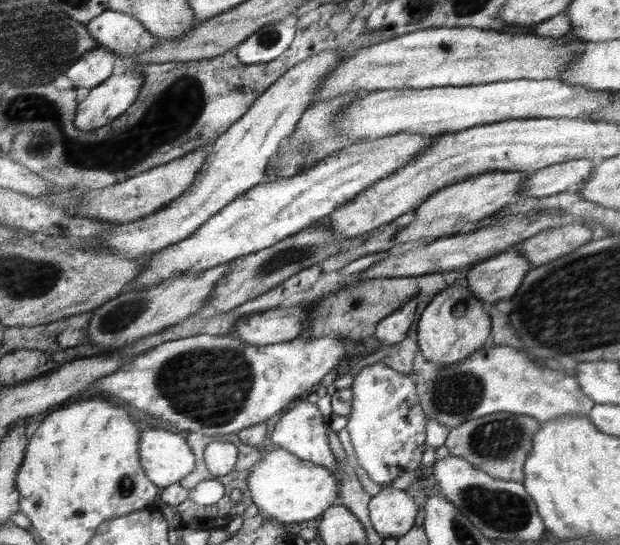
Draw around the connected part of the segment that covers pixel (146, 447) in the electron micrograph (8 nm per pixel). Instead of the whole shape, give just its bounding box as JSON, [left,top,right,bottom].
[140,429,197,487]

